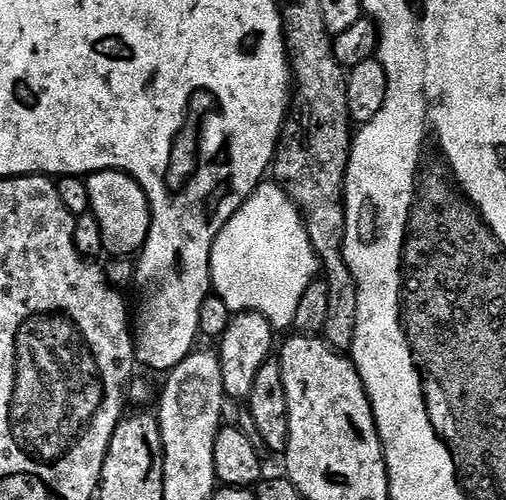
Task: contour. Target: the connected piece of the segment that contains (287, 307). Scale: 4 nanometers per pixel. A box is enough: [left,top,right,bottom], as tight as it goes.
[210,184,320,331]

